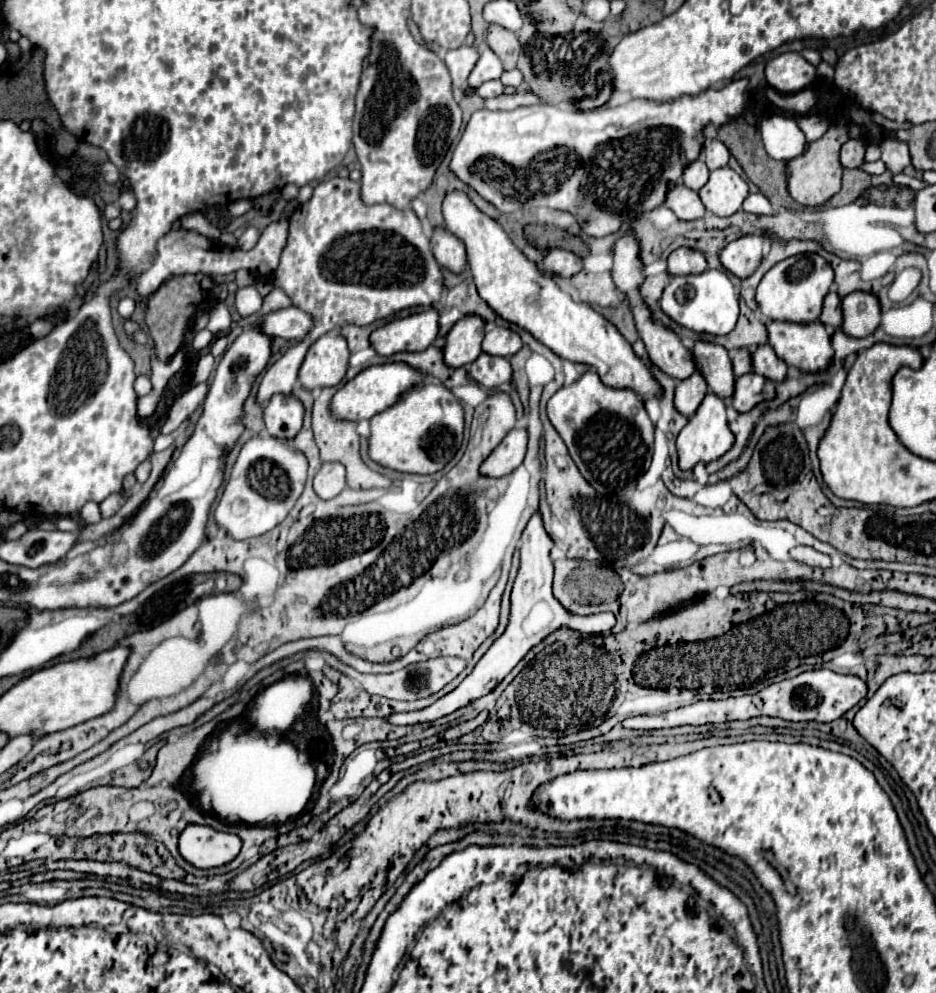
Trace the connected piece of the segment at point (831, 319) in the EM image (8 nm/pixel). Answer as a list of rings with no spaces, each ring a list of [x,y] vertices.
[[[831,291],[827,297],[825,297],[825,303],[823,303],[823,313],[819,317],[821,323],[825,325],[833,325],[833,327],[839,327],[843,323],[843,309],[841,309],[841,297]]]

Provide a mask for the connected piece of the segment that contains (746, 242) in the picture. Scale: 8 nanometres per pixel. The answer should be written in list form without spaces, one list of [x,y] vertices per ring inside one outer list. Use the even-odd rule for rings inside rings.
[[[743,235],[735,241],[731,241],[723,251],[721,251],[721,263],[727,271],[737,275],[739,279],[751,277],[761,259],[763,259],[763,245],[765,245],[765,235]]]

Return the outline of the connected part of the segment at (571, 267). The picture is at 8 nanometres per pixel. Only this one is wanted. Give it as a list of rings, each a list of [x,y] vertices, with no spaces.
[[[557,247],[547,253],[547,257],[541,263],[541,269],[545,273],[553,273],[553,275],[561,275],[561,277],[569,279],[583,269],[583,259],[567,249]]]

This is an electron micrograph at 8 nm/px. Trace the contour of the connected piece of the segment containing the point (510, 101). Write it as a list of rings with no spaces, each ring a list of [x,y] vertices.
[[[515,93],[515,95],[499,95],[485,101],[485,109],[515,109],[521,105],[535,105],[539,103],[533,93]]]

